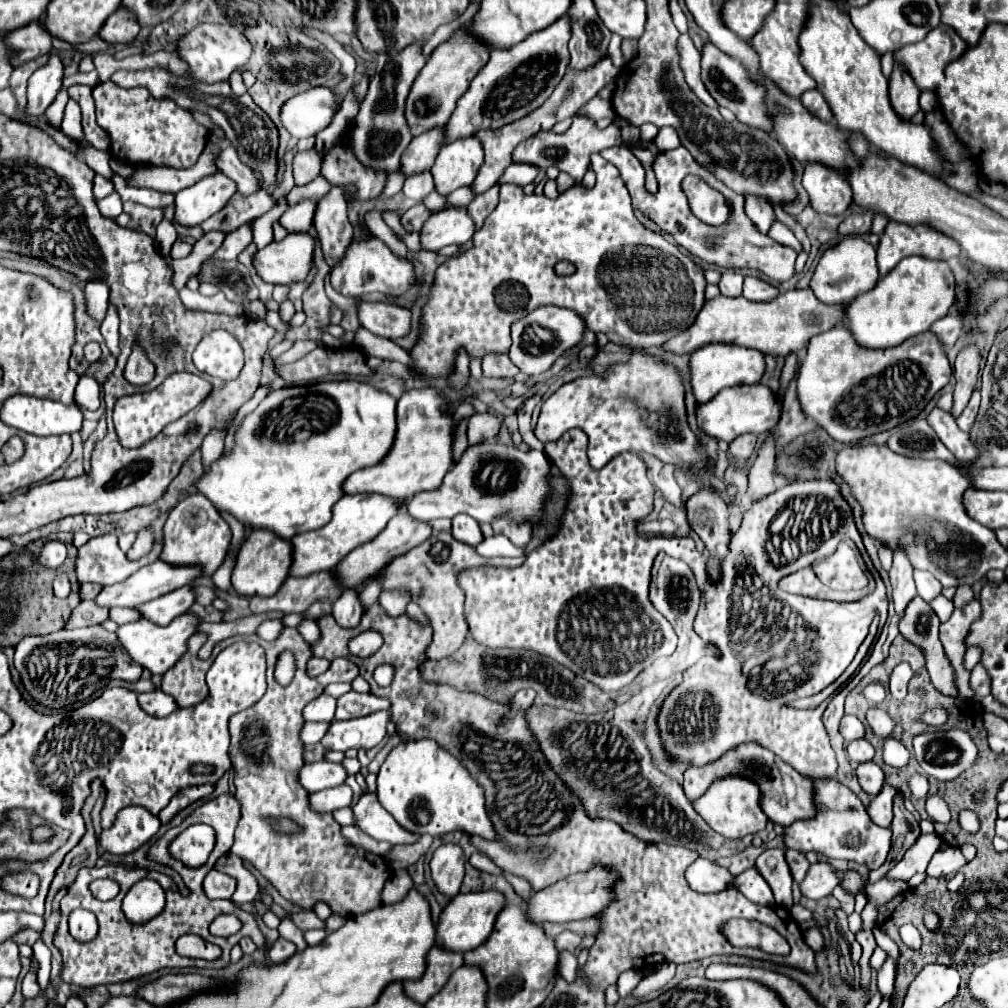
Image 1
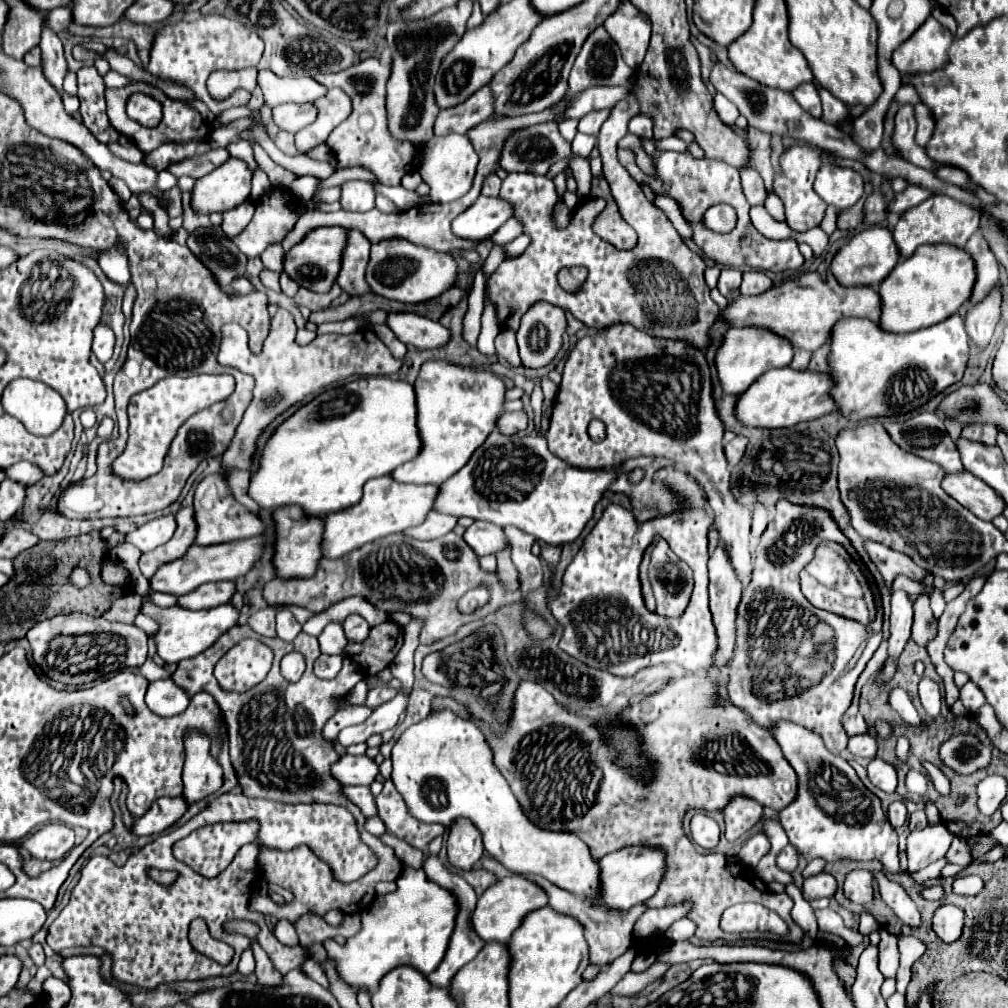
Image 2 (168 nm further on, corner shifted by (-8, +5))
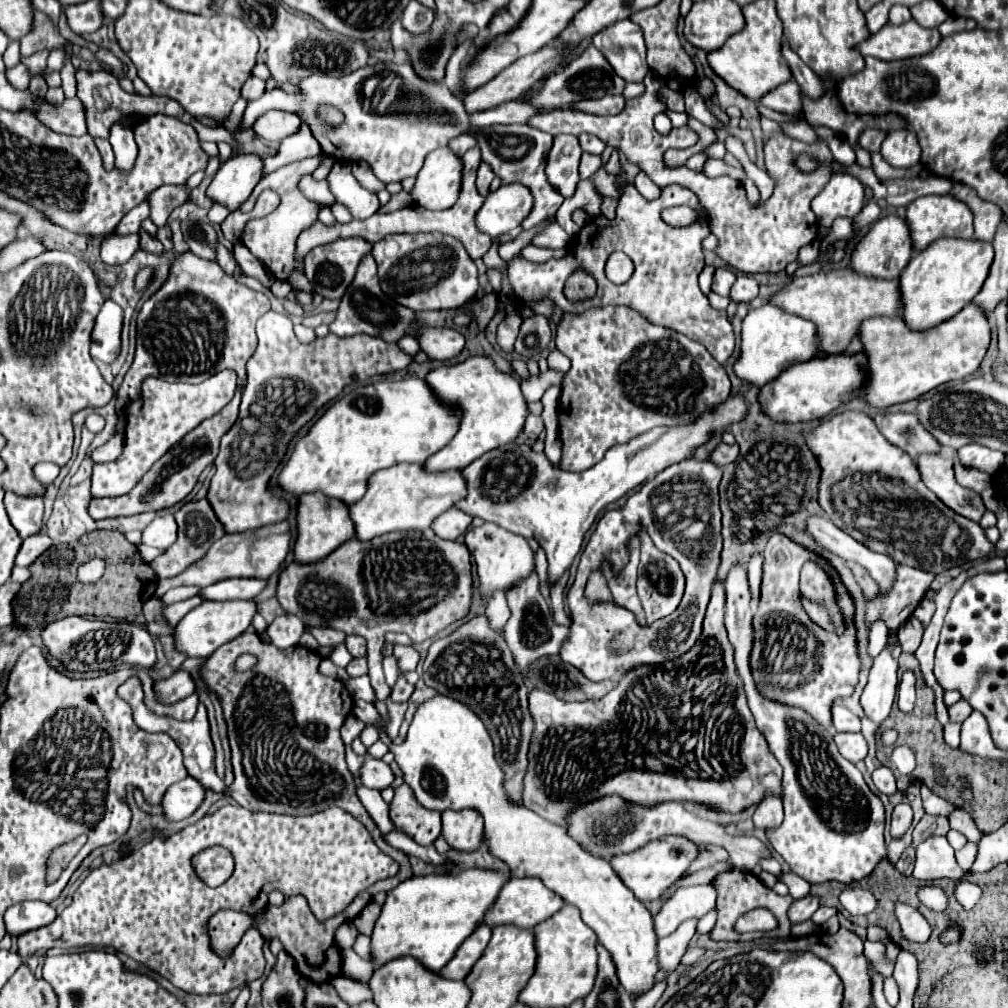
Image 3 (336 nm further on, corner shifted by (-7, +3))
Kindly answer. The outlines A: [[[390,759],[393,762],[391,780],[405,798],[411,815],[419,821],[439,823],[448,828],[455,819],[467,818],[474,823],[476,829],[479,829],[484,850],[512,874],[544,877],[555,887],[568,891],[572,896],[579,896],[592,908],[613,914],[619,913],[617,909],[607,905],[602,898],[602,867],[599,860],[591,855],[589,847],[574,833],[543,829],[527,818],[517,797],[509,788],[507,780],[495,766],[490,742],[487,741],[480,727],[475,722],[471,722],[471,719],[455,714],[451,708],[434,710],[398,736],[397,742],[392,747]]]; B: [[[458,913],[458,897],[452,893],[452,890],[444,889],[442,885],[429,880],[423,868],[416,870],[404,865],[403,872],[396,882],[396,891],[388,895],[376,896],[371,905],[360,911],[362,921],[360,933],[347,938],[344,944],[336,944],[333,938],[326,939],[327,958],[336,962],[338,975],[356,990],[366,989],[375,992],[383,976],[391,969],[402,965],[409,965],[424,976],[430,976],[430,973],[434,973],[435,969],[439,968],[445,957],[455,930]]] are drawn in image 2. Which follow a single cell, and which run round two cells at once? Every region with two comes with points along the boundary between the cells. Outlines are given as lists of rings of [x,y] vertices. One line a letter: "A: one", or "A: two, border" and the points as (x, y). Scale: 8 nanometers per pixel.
A: one
B: one

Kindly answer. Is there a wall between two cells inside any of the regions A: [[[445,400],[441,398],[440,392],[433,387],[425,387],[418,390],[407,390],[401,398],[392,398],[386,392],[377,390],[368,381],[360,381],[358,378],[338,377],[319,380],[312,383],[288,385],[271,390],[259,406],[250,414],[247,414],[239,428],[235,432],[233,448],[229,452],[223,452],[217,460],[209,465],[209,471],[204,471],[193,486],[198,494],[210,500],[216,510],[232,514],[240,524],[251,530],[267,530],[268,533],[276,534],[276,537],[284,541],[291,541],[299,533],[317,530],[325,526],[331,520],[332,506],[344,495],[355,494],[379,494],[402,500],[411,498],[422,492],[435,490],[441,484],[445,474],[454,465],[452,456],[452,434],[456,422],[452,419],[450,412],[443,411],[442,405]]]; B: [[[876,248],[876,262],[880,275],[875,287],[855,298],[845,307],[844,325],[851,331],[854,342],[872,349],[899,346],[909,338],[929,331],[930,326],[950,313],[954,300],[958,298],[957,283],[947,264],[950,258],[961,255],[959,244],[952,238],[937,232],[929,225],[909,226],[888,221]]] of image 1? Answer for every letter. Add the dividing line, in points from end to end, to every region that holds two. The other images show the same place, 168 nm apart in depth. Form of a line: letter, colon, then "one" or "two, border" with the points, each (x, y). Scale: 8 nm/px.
A: two, border (396, 399), (395, 433), (390, 447), (377, 463), (352, 472), (342, 482), (344, 494)
B: two, border (946, 262), (944, 260), (929, 260), (920, 256), (907, 256), (888, 273), (880, 277)

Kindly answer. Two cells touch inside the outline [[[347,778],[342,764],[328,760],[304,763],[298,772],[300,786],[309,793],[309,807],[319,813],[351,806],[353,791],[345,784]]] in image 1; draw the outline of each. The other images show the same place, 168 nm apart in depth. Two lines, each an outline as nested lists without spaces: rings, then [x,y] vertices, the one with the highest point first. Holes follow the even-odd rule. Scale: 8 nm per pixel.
[[[328,760],[304,763],[298,772],[299,784],[308,790],[309,794],[342,786],[347,778],[342,764]]]
[[[347,784],[335,788],[328,788],[308,795],[311,810],[319,813],[333,813],[337,808],[350,807],[353,791]]]

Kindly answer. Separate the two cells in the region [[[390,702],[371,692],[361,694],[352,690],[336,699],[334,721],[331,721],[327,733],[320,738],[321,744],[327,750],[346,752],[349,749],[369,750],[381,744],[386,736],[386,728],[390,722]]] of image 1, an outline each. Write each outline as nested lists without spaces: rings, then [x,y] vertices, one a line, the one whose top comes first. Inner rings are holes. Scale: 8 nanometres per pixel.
[[[352,690],[336,699],[336,712],[334,721],[351,720],[378,711],[390,710],[387,698],[381,698],[371,692],[361,694]]]
[[[378,711],[351,720],[331,721],[320,742],[327,750],[340,752],[375,748],[386,736],[389,717],[388,711]]]

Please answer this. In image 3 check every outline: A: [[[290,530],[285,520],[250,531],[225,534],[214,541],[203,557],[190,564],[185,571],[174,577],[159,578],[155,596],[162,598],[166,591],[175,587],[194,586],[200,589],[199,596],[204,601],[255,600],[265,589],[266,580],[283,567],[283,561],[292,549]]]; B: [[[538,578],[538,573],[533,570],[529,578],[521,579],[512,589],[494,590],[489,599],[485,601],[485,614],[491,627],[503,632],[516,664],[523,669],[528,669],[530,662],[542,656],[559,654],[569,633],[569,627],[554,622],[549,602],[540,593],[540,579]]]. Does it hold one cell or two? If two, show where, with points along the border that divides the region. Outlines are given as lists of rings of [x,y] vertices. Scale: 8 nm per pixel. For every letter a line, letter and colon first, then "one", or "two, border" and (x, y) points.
A: two, border (265, 580), (257, 577), (230, 577), (217, 580), (200, 589)
B: two, border (505, 590), (506, 604), (510, 613), (502, 627), (503, 631)

